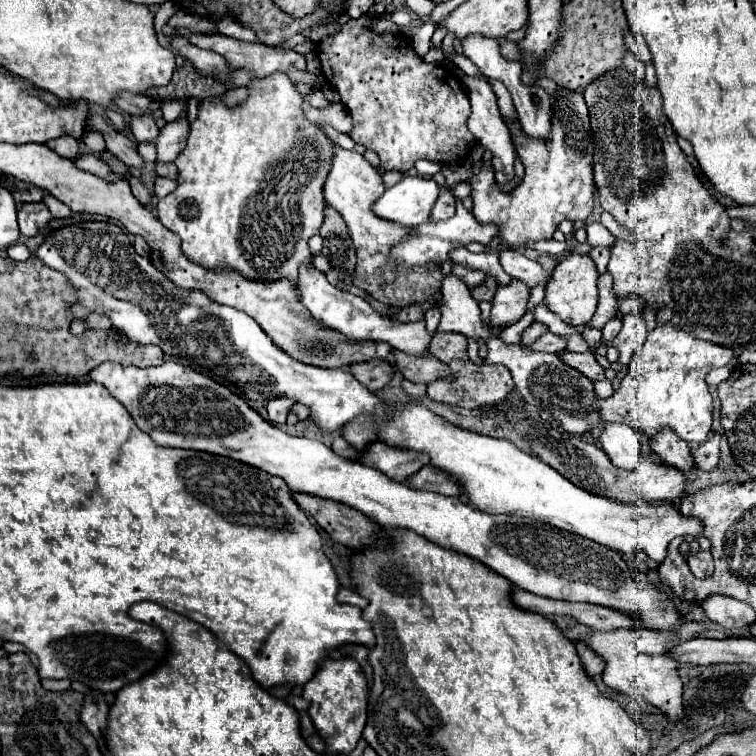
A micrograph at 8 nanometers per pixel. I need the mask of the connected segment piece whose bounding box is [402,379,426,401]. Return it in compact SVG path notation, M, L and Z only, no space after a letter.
M404 379L402 387L406 387L406 393L410 395L412 401L418 401L420 397L426 395L426 387L424 387L424 385L416 385L416 383L412 383L412 381L406 381L406 379Z

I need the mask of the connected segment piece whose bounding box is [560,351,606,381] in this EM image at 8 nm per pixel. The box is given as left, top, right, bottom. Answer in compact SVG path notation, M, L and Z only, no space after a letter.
M564 351L564 353L560 353L560 357L562 357L562 361L566 365L574 367L582 375L586 375L590 381L606 379L604 377L604 369L598 365L598 361L594 359L592 353L570 353L570 351Z

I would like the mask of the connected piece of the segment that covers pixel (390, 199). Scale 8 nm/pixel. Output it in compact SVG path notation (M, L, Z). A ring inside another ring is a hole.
M406 175L400 183L386 189L386 193L376 201L374 213L382 219L416 227L430 221L430 211L438 201L440 185L428 177Z

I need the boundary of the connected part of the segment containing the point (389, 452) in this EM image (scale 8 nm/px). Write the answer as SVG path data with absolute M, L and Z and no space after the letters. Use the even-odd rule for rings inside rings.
M376 441L362 455L360 463L380 469L384 475L388 475L394 481L406 481L428 463L428 457L426 453L418 453L410 449L396 449L392 445Z

